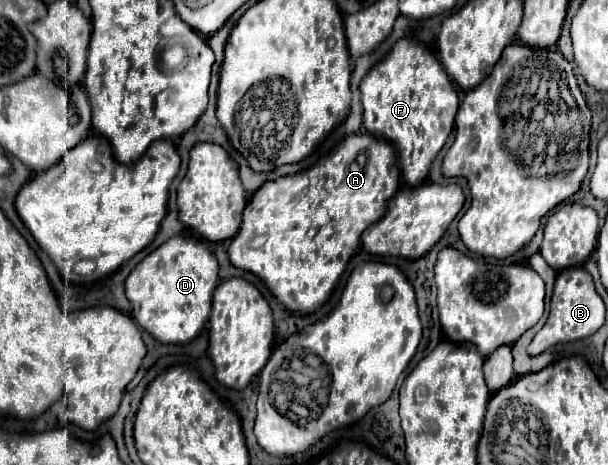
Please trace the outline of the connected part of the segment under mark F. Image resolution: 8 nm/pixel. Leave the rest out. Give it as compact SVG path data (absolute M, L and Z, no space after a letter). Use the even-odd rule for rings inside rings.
M398 40L390 54L378 62L362 80L364 128L368 134L388 140L400 160L402 178L408 186L424 184L432 160L446 144L458 110L454 84L442 70L436 56L414 40Z

